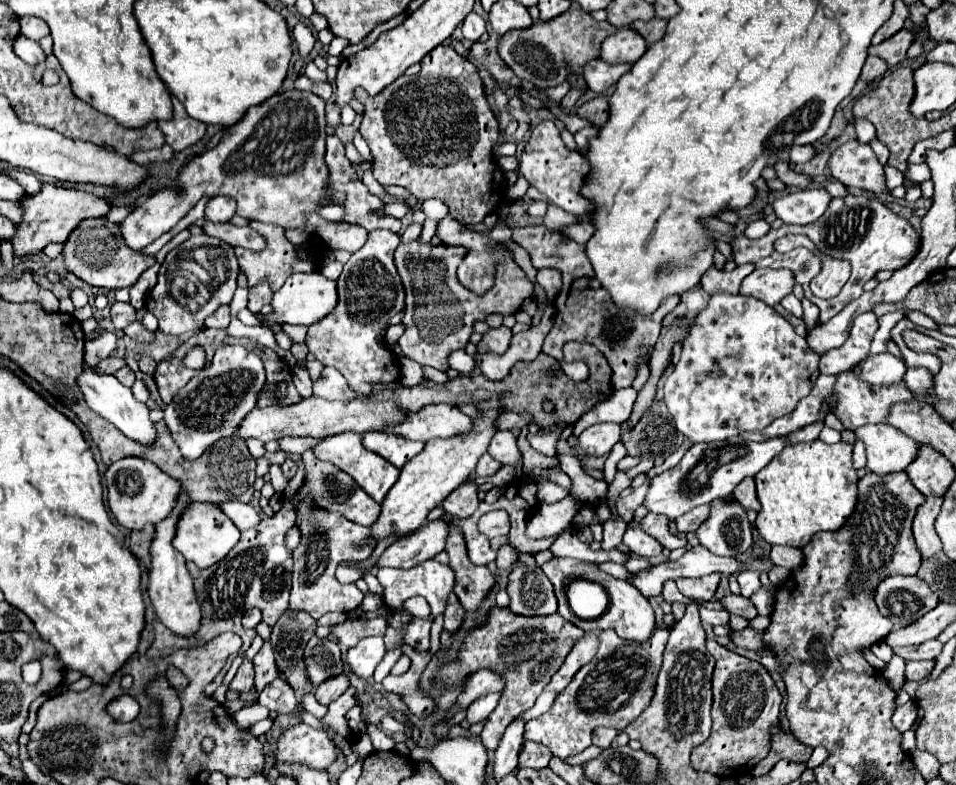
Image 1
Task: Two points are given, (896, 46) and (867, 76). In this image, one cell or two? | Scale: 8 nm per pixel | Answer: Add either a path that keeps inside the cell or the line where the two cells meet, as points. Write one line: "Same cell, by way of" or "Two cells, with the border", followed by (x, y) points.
Two cells, with the border (869, 55), (877, 56), (878, 58), (884, 60), (884, 62), (887, 62), (889, 66), (889, 71)

